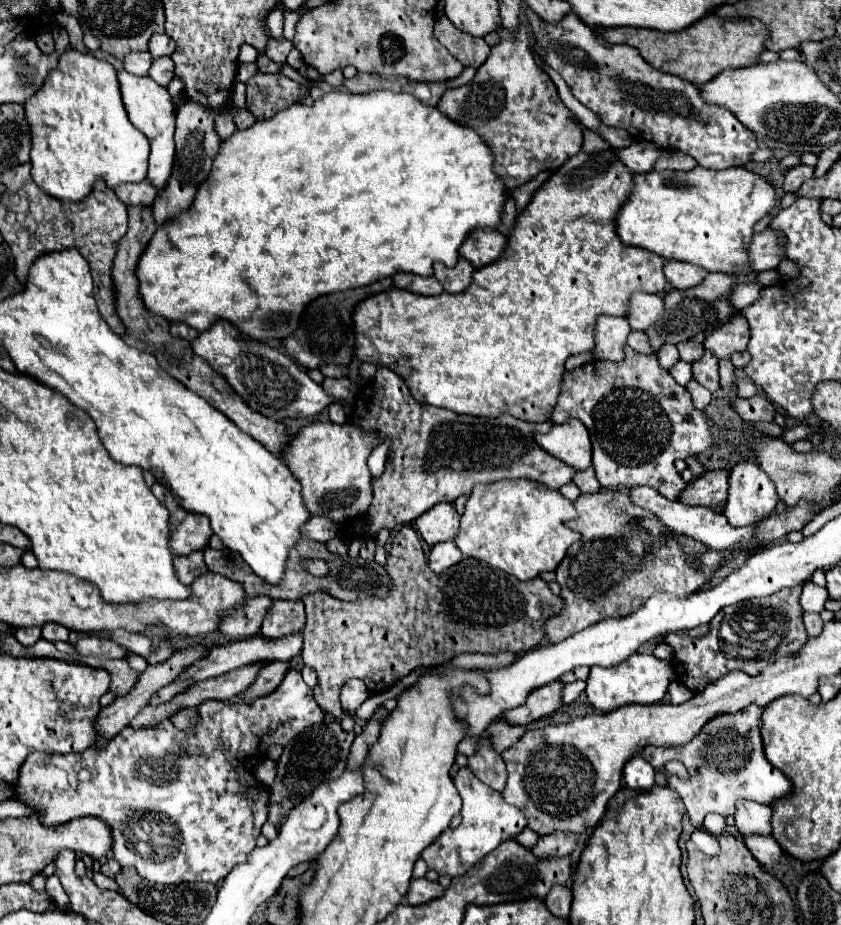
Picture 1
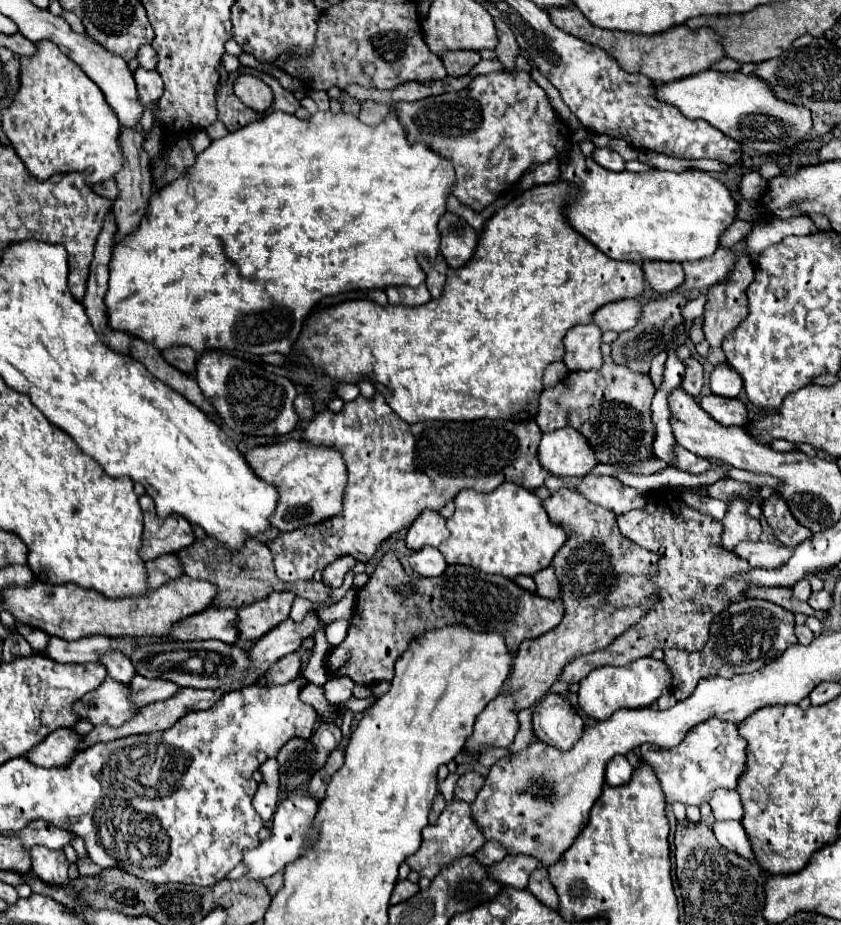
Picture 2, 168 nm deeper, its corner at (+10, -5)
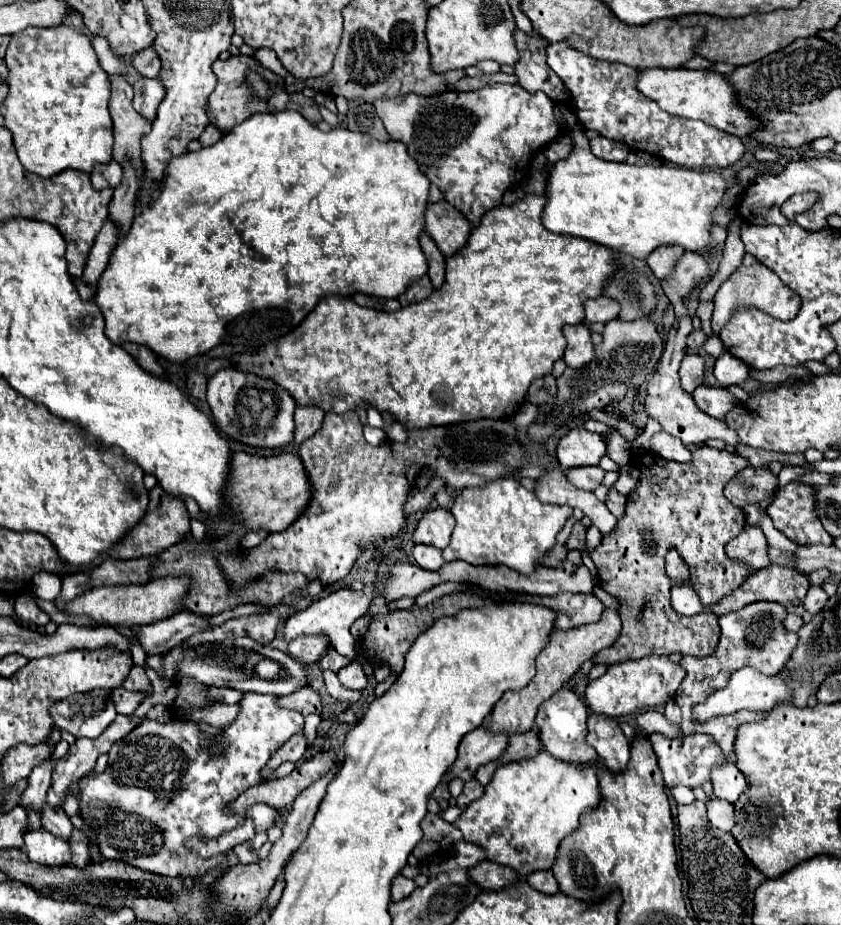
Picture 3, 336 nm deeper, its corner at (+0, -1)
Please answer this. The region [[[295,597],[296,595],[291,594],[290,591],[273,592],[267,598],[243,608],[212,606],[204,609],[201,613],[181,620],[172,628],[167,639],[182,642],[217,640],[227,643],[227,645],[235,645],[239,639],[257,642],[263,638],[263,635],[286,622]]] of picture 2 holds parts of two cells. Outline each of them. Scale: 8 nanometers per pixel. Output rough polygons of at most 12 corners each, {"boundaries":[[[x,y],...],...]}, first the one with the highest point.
{"boundaries":[[[273,592],[238,608],[239,639],[257,642],[286,622],[295,597]],[[209,607],[177,623],[167,639],[239,640],[238,608]]]}

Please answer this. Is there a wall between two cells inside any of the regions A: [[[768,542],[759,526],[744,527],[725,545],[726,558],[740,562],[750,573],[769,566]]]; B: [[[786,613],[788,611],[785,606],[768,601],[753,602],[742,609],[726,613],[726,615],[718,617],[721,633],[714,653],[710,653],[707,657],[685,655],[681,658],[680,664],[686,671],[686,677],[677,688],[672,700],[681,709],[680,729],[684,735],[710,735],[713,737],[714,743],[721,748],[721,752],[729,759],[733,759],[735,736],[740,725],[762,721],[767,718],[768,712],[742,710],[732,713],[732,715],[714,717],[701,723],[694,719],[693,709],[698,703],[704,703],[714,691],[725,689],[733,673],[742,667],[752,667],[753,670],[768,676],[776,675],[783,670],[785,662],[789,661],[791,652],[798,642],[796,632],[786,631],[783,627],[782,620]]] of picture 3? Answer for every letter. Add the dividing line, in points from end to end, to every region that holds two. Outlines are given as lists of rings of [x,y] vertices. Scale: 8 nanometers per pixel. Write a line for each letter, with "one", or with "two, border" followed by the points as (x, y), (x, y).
A: one
B: one

